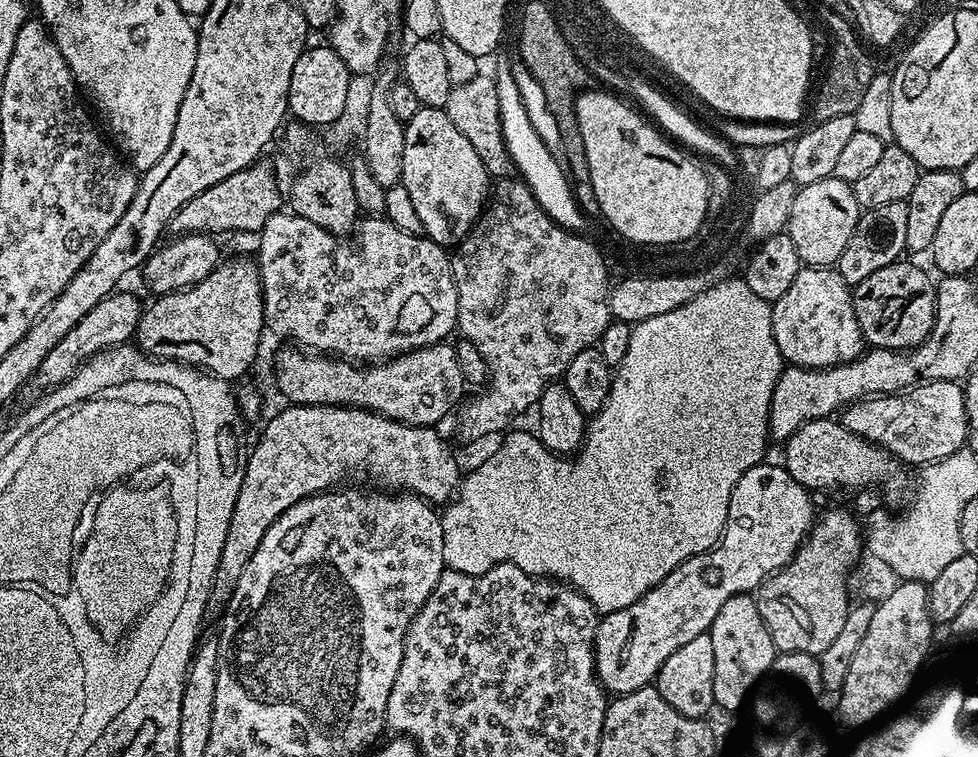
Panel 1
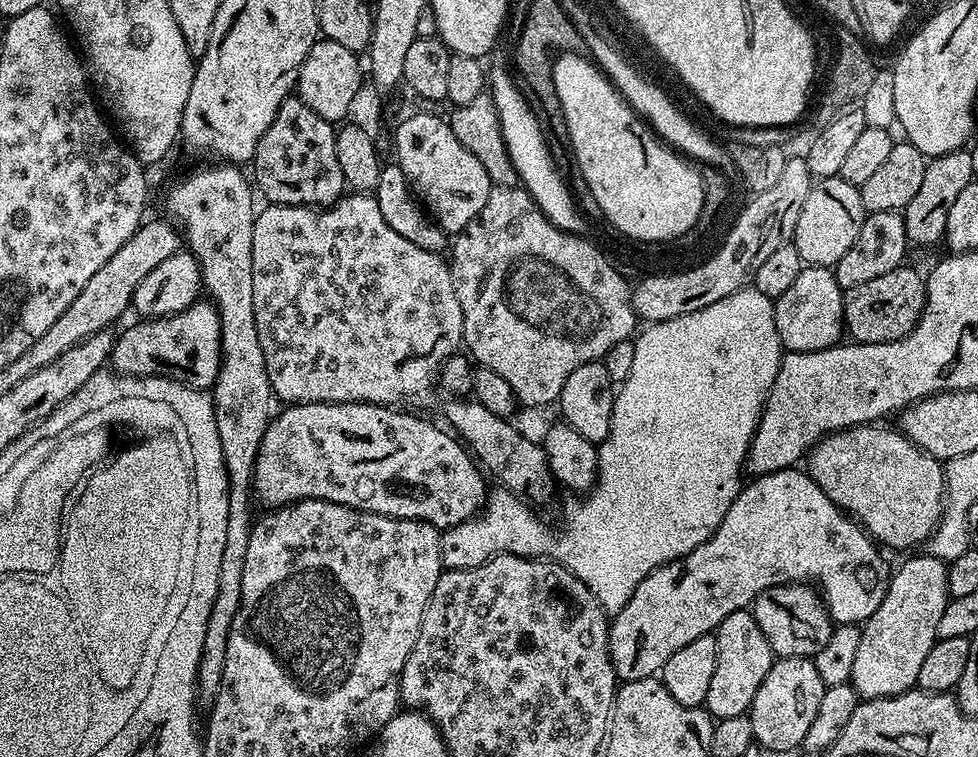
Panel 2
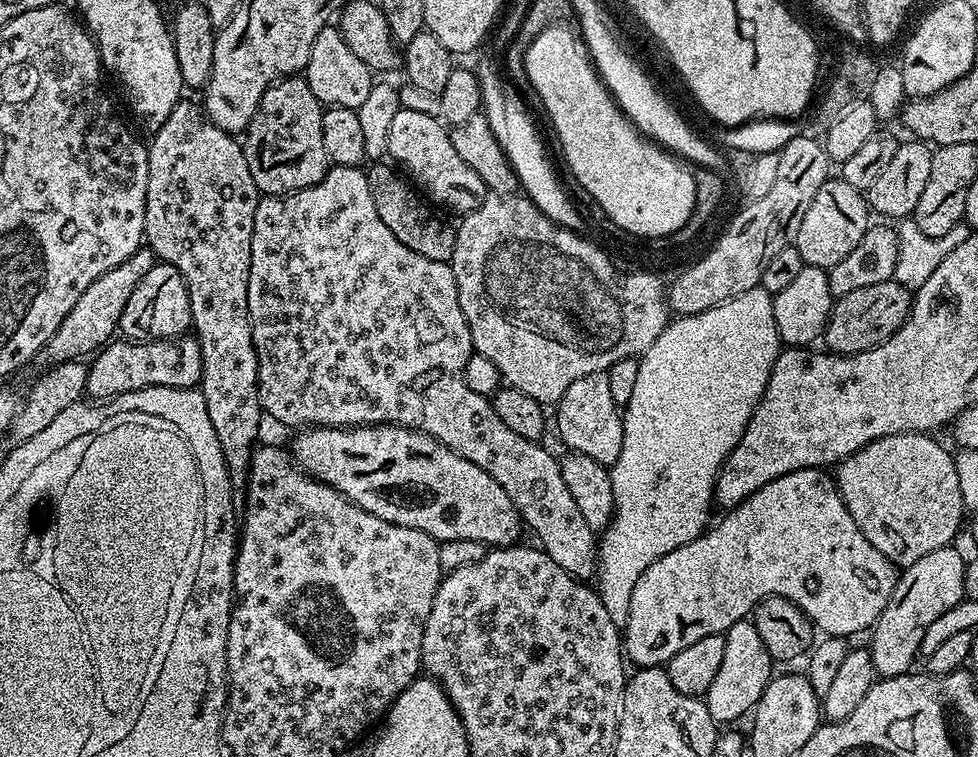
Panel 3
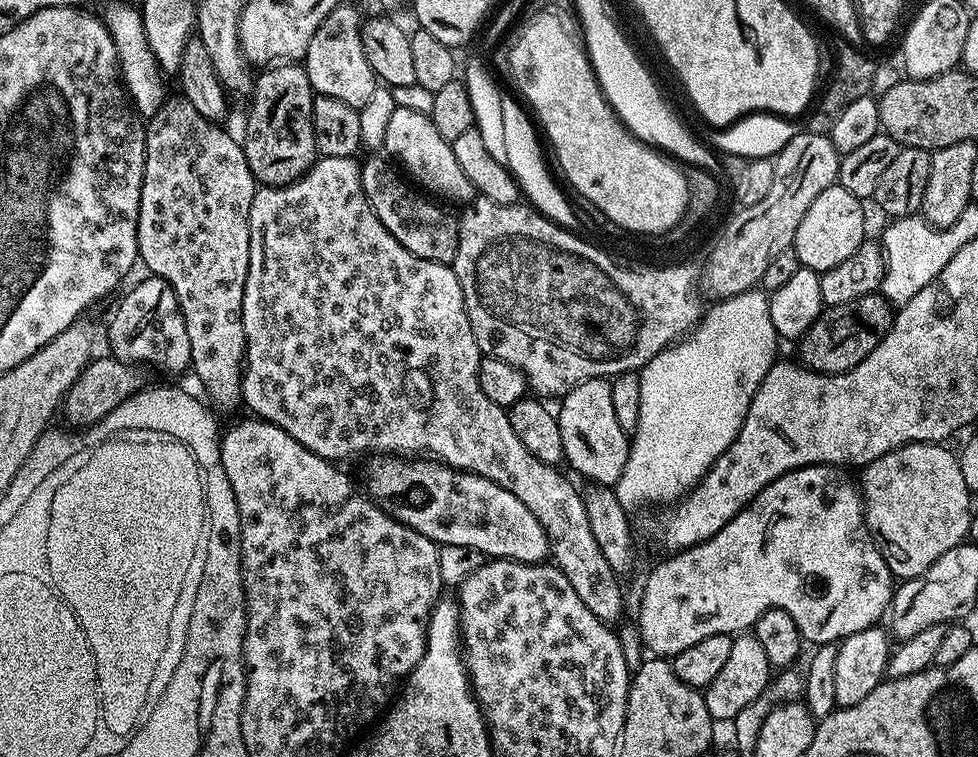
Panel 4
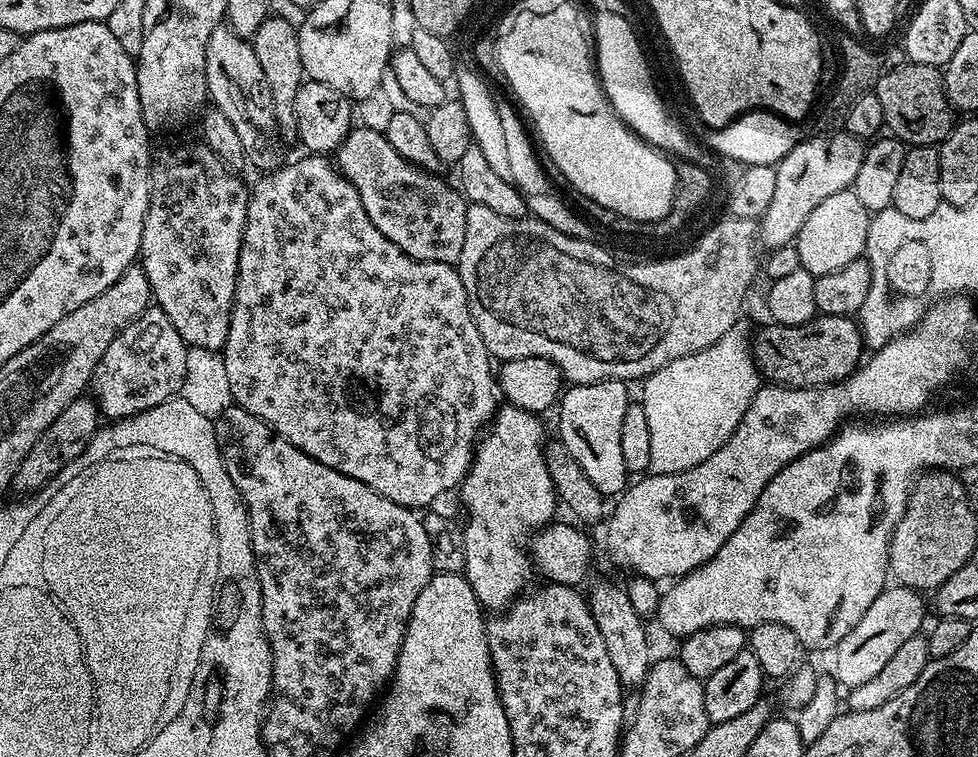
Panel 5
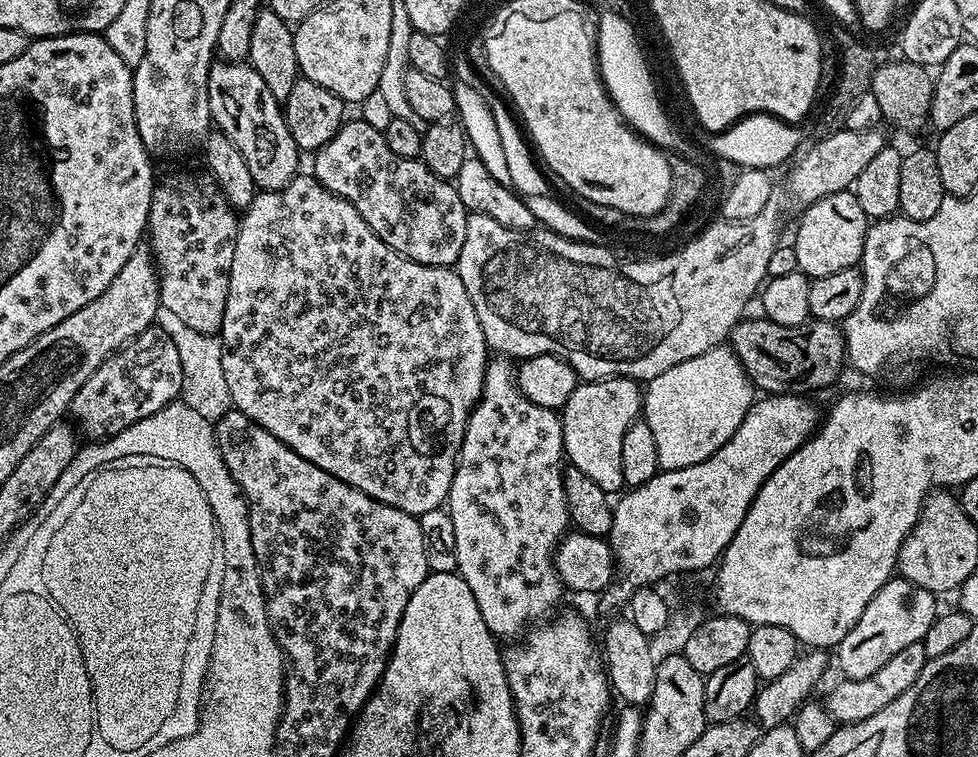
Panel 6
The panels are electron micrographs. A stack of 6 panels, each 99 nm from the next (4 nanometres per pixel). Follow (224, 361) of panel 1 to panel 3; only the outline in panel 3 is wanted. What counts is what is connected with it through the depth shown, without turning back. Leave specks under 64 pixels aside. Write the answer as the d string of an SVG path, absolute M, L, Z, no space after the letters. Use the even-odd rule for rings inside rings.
M185 334L171 340L143 342L116 338L91 357L84 391L93 401L107 402L116 396L143 388L196 388L201 374L202 350L195 335Z

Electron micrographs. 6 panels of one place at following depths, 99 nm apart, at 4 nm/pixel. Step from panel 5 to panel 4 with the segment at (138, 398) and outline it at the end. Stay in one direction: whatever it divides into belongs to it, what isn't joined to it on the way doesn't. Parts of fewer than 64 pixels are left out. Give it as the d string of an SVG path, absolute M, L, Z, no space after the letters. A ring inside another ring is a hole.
M149 275L147 279L134 285L121 298L108 328L106 324L106 340L108 336L111 359L127 366L149 364L164 372L183 374L189 371L192 355L190 334L186 334L186 324L180 313L178 300L165 280L153 275Z

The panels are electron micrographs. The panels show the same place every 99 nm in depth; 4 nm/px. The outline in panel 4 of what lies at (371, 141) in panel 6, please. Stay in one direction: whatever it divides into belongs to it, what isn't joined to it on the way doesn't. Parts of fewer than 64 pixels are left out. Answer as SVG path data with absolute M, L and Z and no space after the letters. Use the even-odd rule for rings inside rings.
M380 154L369 156L372 157L368 161L363 161L360 177L366 198L374 214L378 214L382 226L386 226L386 230L390 230L390 234L394 234L394 238L398 238L398 242L402 242L402 246L410 250L410 254L418 254L418 258L451 266L458 254L459 219L455 215L451 216L444 209L447 207L443 203L437 202L431 195L409 183L391 159Z

